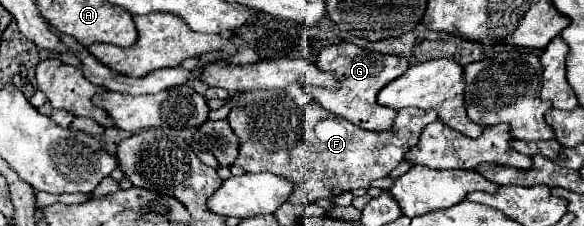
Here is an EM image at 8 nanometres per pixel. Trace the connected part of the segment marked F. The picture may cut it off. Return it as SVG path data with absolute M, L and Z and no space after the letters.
M299 82L287 86L285 90L241 92L231 96L229 100L233 102L233 108L227 114L227 122L233 128L235 136L239 138L239 156L235 160L237 166L241 166L245 172L271 172L291 180L295 184L287 200L291 204L315 204L321 198L337 196L353 188L369 188L373 180L389 176L389 172L405 158L407 150L419 142L423 128L437 120L435 110L403 108L397 112L391 130L369 132L321 108Z

